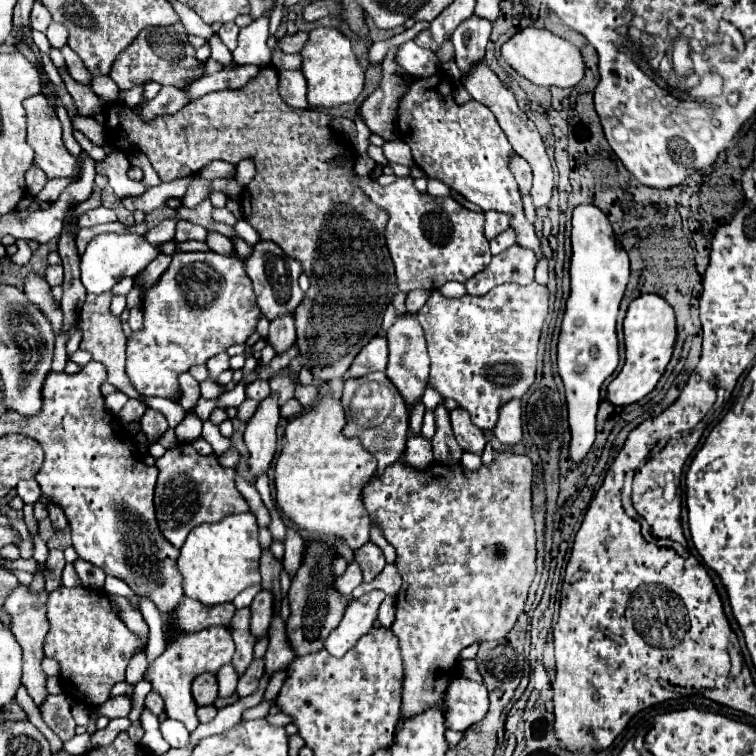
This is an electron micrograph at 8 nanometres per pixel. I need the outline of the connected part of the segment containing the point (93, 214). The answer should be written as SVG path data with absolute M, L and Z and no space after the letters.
M98 206L98 208L88 210L86 214L82 214L80 220L78 220L78 226L80 226L80 228L90 228L90 226L96 226L96 224L116 222L116 220L118 220L118 216L116 216L112 210L104 208L104 206Z

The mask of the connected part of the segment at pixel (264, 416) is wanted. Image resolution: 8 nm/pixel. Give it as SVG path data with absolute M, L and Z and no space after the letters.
M268 396L266 400L262 400L256 414L246 424L244 442L250 450L248 468L254 480L268 472L276 454L276 426L280 420L276 400L276 396Z

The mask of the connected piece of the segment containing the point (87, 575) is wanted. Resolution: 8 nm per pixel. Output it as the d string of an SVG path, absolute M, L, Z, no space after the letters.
M76 560L73 565L78 574L78 578L80 578L80 584L84 588L94 588L94 590L104 588L106 574L100 568L96 568L96 566L92 566L92 564L84 562L84 560Z

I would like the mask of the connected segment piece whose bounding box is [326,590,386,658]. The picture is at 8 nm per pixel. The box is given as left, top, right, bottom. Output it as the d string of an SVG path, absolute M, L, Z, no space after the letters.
M374 590L362 596L360 600L352 600L348 604L340 624L326 638L326 650L332 656L342 658L358 642L360 636L366 636L374 628L374 622L378 618L378 608L384 596L386 594L382 594L380 590Z

